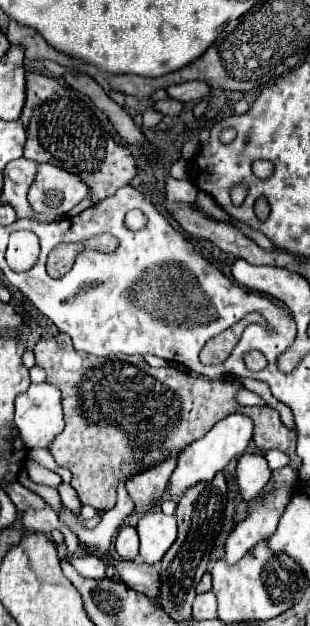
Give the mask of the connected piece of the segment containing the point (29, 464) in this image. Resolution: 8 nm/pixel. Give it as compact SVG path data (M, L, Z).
M27 459L25 461L25 469L27 469L31 481L35 481L35 483L43 483L43 485L49 485L49 487L55 487L55 485L61 483L61 477L57 473L45 469L43 465L35 463L33 459Z

